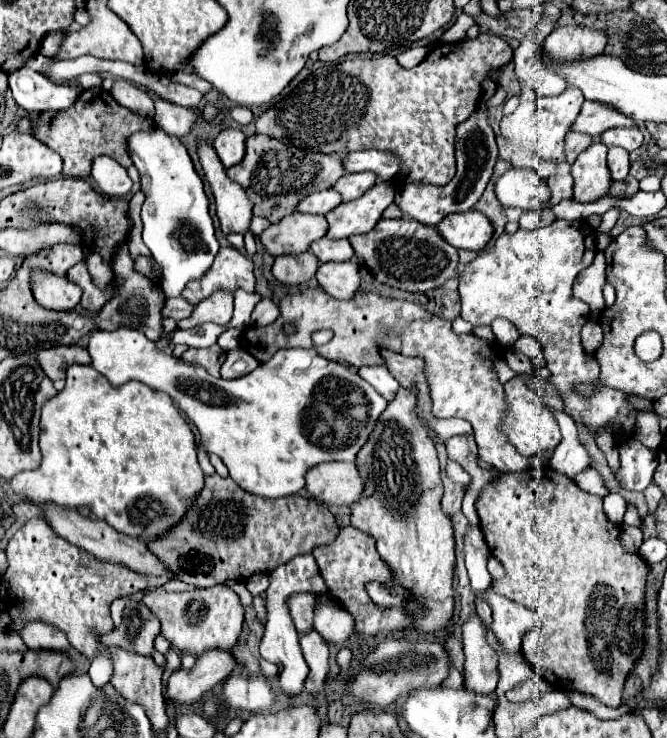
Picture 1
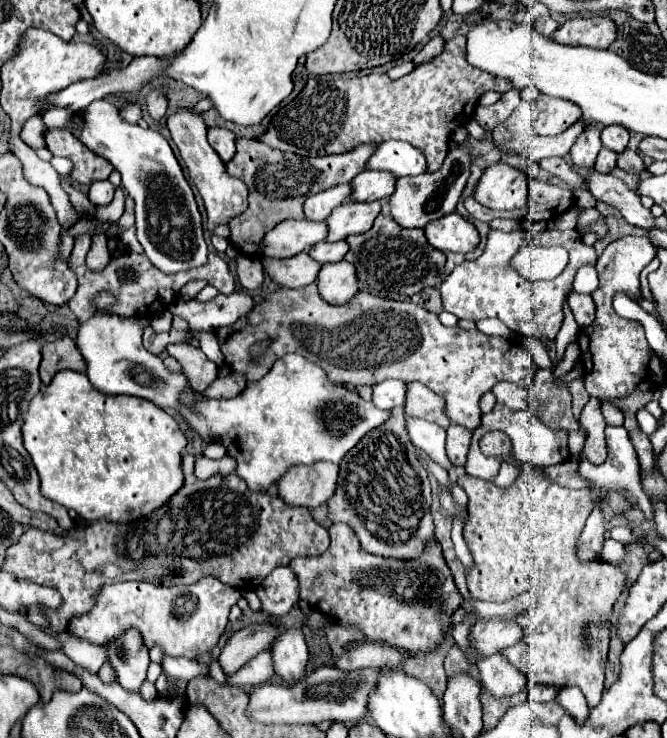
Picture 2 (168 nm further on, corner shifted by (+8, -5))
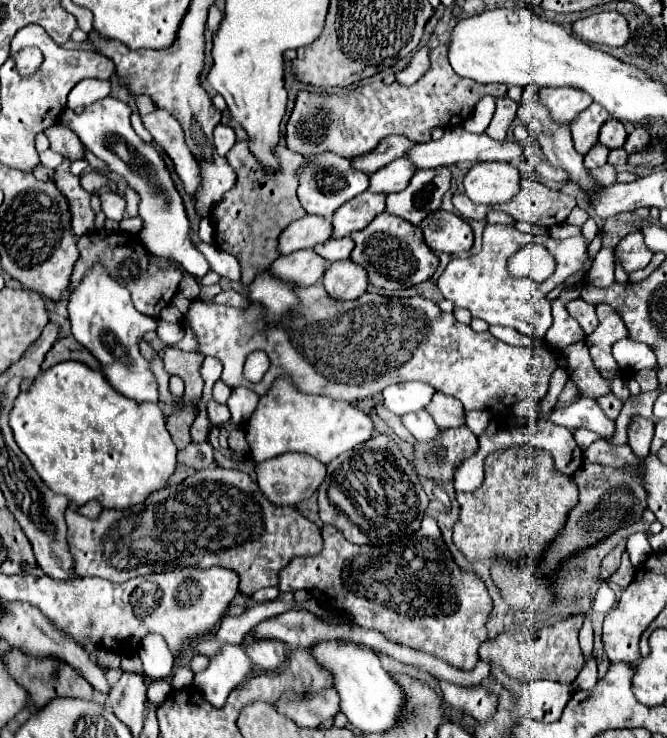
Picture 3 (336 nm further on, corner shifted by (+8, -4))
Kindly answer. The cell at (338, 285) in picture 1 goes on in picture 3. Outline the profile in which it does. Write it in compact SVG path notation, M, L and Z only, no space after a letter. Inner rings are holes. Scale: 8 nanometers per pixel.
M350 259L334 261L326 269L322 277L324 289L334 299L358 299L362 293L366 293L368 277L366 269L356 265Z

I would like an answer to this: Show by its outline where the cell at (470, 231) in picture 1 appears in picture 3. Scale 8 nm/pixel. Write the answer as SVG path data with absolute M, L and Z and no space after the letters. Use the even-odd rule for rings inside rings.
M438 209L436 213L430 213L422 223L424 241L430 245L434 253L448 253L458 255L472 247L474 235L470 225L460 219L454 213Z

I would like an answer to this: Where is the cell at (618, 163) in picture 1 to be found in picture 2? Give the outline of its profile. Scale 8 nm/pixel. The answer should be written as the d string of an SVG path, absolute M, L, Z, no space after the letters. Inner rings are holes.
M602 148L600 154L598 154L598 158L596 158L594 170L600 172L600 174L610 174L616 168L616 160L618 160L618 154L616 152Z

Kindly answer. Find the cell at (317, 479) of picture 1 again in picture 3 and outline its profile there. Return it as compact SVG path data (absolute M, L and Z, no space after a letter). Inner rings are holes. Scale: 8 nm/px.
M284 453L274 459L256 463L258 487L274 505L296 505L300 501L310 499L318 491L324 477L326 477L326 465L302 453Z

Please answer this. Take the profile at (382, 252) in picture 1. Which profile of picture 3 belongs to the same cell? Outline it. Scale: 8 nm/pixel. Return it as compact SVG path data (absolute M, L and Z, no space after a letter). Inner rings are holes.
M380 213L366 229L360 229L350 237L356 243L350 259L368 271L370 283L378 289L408 289L412 285L428 281L438 267L438 257L424 243L422 229L390 213Z

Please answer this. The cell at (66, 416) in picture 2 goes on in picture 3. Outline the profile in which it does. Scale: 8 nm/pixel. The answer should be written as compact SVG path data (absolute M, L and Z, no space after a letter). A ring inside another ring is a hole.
M66 361L42 371L30 385L26 395L18 395L8 419L14 441L30 459L42 481L76 505L92 499L108 509L126 509L162 489L176 469L176 445L164 425L164 413L156 403L136 403L118 393L104 373L92 371L80 361Z

